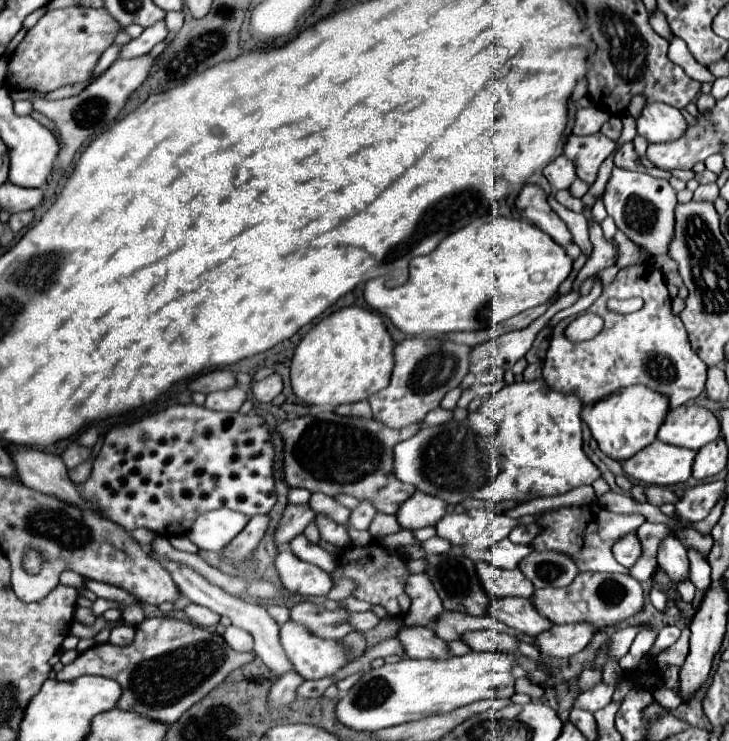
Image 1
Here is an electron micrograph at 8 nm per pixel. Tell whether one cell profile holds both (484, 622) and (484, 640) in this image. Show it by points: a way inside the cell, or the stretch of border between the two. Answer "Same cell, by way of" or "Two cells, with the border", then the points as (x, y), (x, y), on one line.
Two cells, with the border (460, 639), (463, 636), (463, 633), (465, 633), (465, 631), (492, 629), (498, 632), (503, 632), (512, 635), (513, 637), (519, 639), (520, 642)

